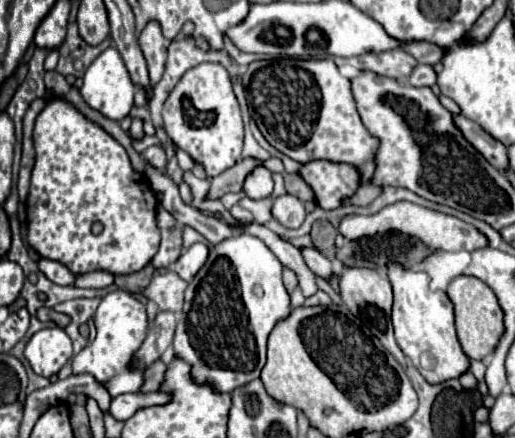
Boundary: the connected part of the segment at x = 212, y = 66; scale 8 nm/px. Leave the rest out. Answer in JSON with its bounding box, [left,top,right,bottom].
[163,63,243,177]

